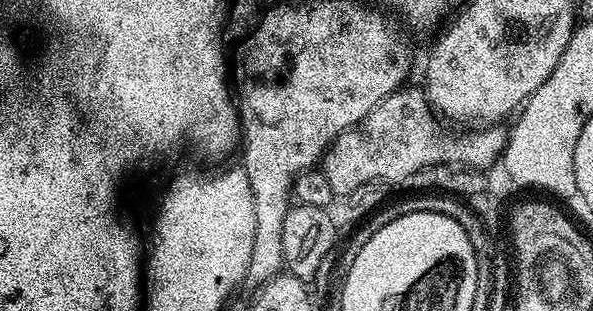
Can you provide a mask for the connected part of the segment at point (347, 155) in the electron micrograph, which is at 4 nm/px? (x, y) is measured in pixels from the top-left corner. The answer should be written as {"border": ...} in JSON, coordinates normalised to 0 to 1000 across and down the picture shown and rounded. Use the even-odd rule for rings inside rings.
{"border":[[[676,277],[666,296],[658,299],[649,322],[637,328],[637,341],[631,341],[631,354],[624,354],[624,367],[617,367],[617,379],[610,379],[600,399],[589,405],[555,469],[546,495],[543,537],[551,582],[556,585],[562,633],[587,630],[594,614],[602,611],[604,598],[626,579],[678,585],[693,556],[734,527],[766,527],[782,540],[823,547],[835,514],[838,524],[845,511],[853,460],[853,424],[848,408],[825,405],[801,418],[776,418],[769,421],[771,428],[754,424],[747,412],[750,402],[745,395],[744,376],[722,331],[717,286],[708,277],[703,283],[688,280]]]}

